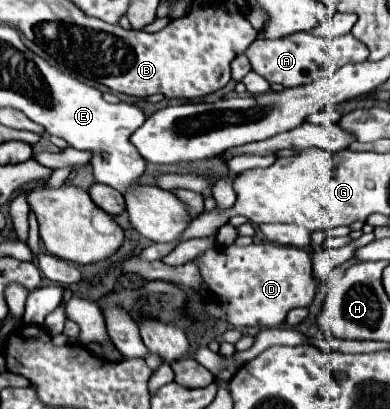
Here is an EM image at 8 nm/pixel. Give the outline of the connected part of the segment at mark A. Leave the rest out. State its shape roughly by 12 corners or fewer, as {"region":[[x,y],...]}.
{"region":[[293,33],[245,51],[265,81],[299,87],[367,61],[353,35]]}

